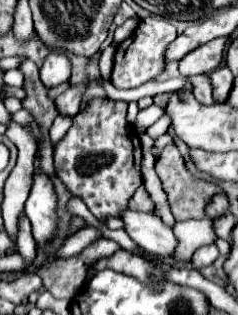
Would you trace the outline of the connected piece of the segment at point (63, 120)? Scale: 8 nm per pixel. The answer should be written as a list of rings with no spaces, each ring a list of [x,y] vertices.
[[[61,115],[61,117],[57,117],[55,121],[53,121],[53,127],[51,127],[51,143],[57,143],[57,141],[61,141],[63,139],[63,135],[69,131],[69,127],[71,127],[71,123],[73,123],[73,117],[69,117],[67,119],[67,115]]]

